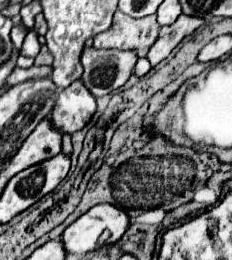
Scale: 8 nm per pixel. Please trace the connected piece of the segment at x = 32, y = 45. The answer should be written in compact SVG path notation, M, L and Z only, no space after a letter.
M30 30L22 44L20 54L35 58L40 52L41 45L38 41L38 34L34 30Z

